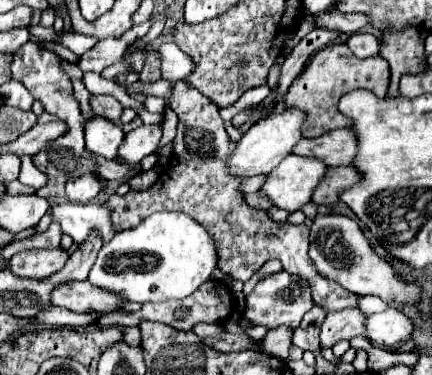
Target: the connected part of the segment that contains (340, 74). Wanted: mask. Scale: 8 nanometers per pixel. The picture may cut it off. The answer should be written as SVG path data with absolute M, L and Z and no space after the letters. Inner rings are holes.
M332 44L332 46L322 48L312 58L312 62L304 68L302 76L292 82L288 96L286 96L286 106L300 108L308 114L302 134L304 134L304 138L316 138L334 128L346 128L352 124L352 118L344 116L338 110L338 100L344 94L348 94L352 90L368 90L368 92L376 94L378 98L384 98L386 90L388 90L388 78L390 78L390 70L388 70L388 62L384 58L374 56L368 60L360 60L348 50L346 44Z

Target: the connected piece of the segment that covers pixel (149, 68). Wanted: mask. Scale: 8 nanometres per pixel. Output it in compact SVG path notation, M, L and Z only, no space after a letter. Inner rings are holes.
M148 54L144 70L140 72L142 82L156 82L160 78L160 56L158 54Z

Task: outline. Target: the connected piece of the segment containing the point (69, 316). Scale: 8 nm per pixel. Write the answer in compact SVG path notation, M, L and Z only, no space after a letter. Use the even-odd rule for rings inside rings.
M52 308L52 310L46 310L42 314L36 316L42 324L46 326L72 326L72 328L78 328L78 326L90 326L90 322L94 322L98 318L98 314L74 314L66 308Z

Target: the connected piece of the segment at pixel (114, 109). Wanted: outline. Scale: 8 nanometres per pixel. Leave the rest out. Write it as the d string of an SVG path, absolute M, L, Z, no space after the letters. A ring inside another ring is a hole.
M96 96L96 98L92 98L92 110L94 110L94 114L108 118L114 124L120 124L120 116L122 116L124 108L114 96Z

